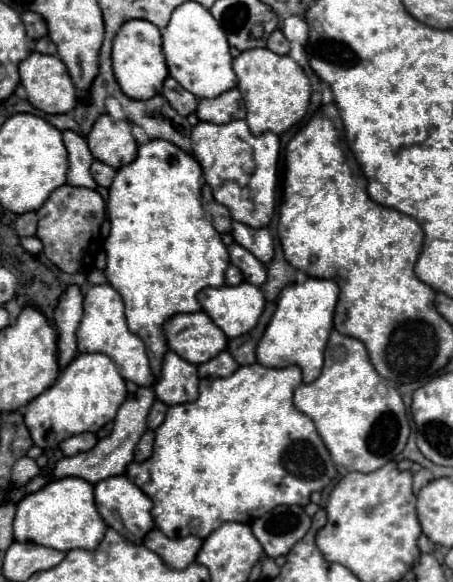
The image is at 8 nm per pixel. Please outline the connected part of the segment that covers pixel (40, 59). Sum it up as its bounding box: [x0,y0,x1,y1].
[19,52,77,114]

